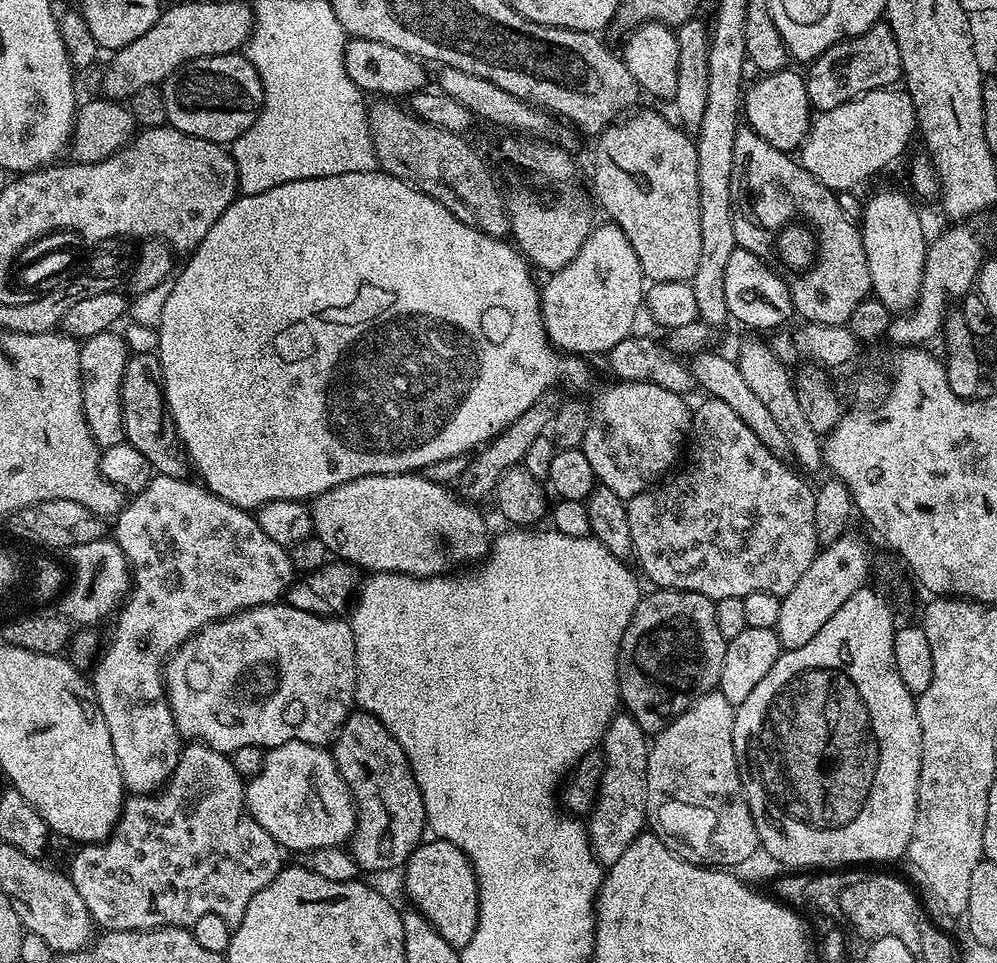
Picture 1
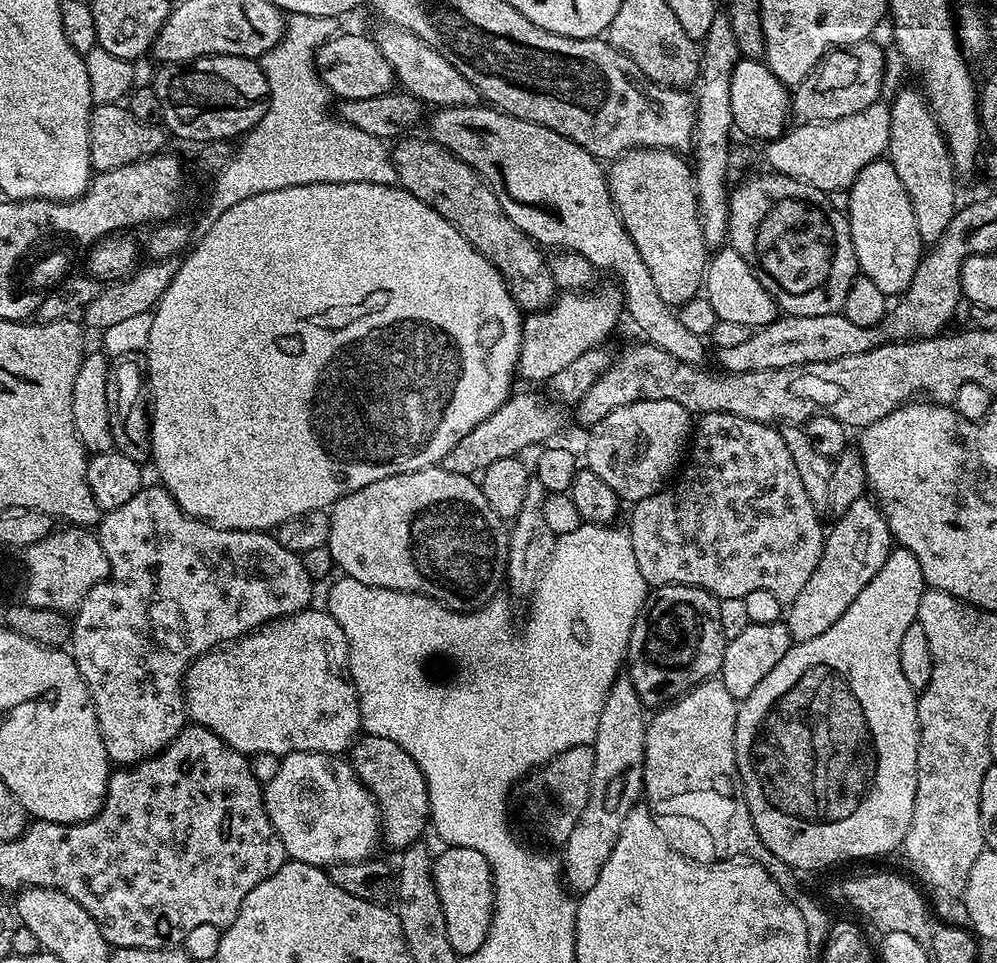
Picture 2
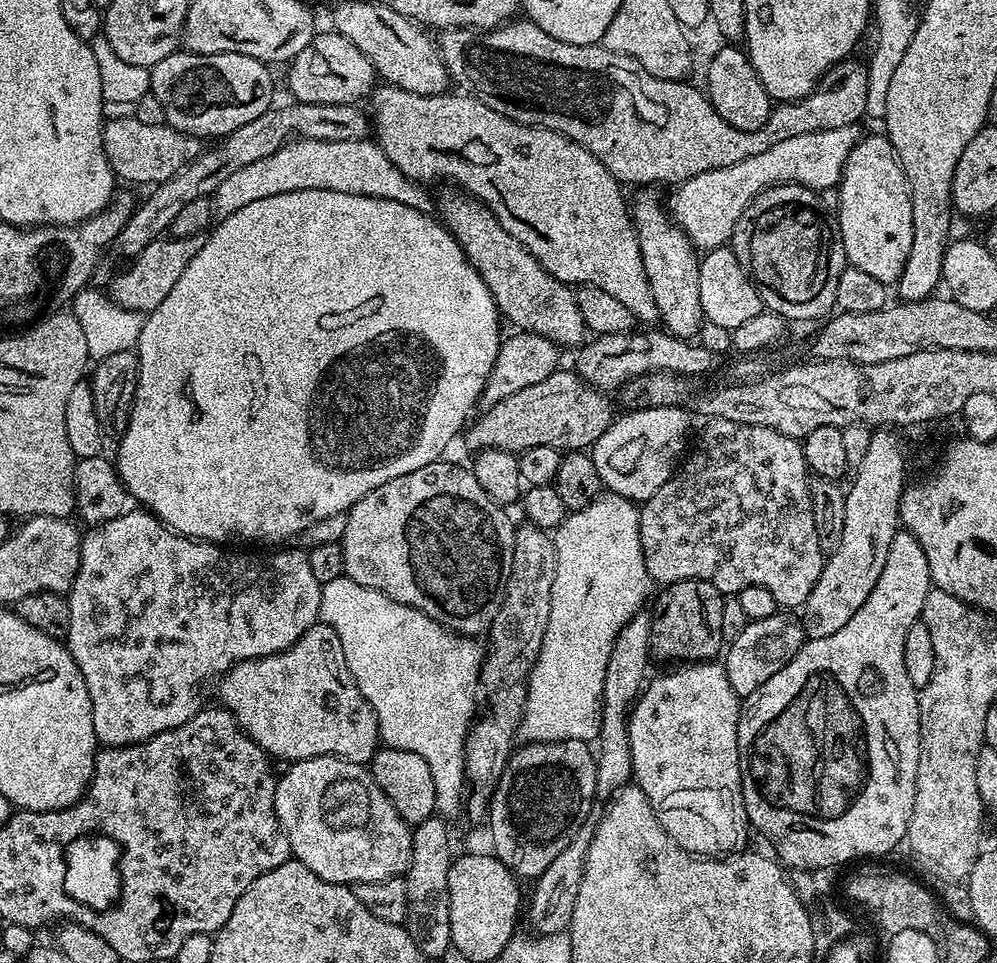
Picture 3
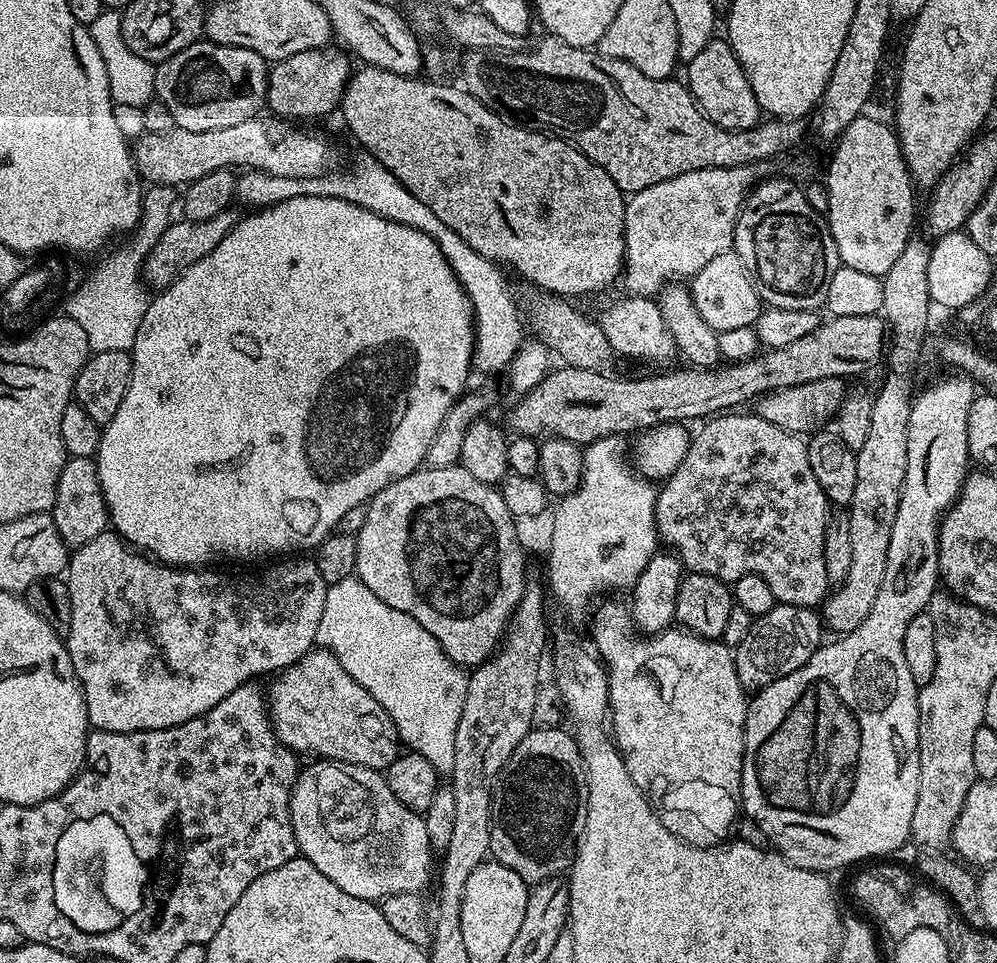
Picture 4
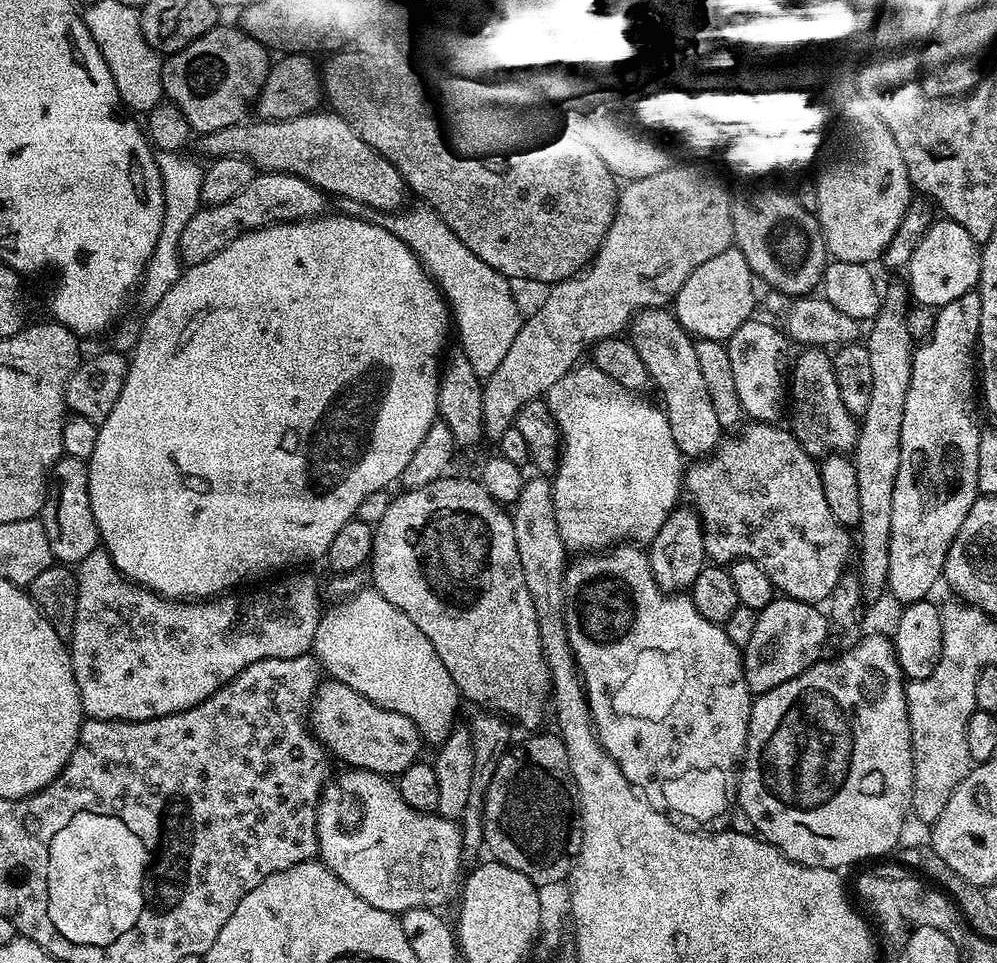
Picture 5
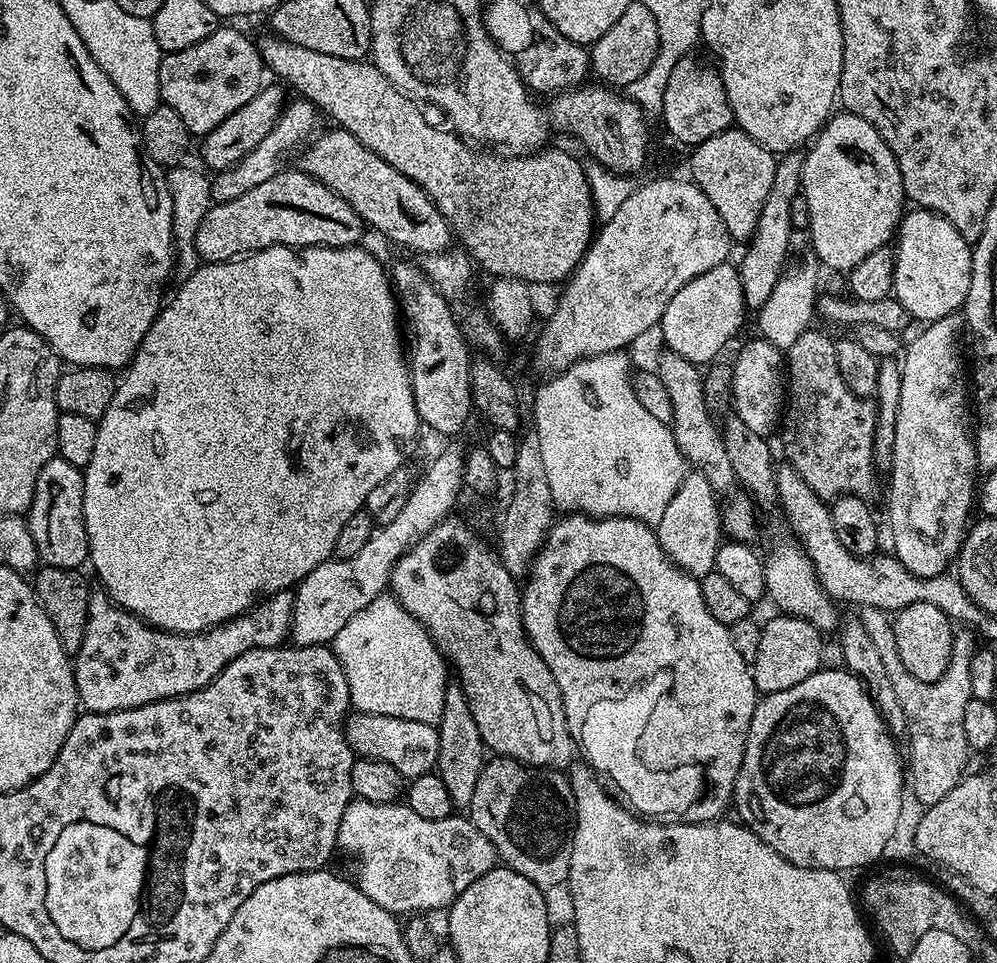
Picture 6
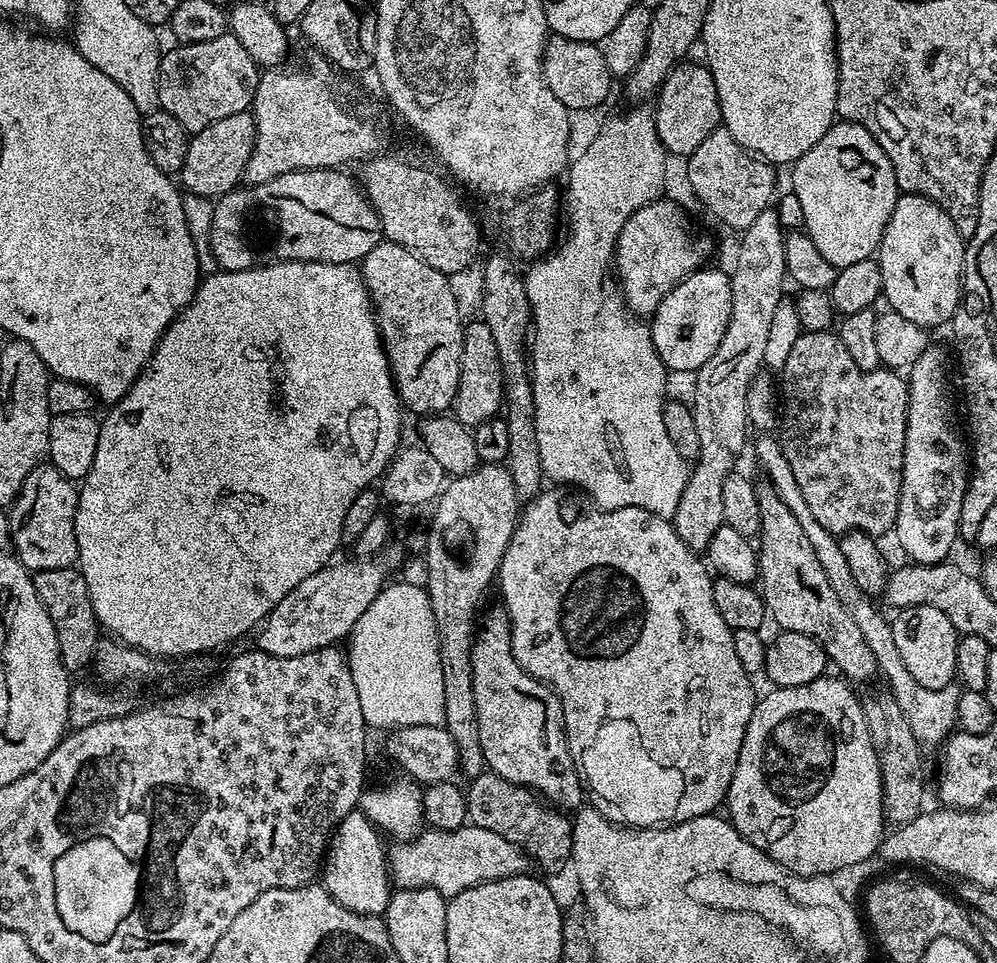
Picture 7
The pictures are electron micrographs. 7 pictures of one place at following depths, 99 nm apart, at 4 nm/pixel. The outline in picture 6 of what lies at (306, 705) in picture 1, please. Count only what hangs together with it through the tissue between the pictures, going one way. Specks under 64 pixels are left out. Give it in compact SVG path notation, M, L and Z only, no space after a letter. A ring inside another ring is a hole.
M353 711L344 722L344 733L357 757L389 763L404 778L421 776L436 767L440 734L433 725L426 722Z

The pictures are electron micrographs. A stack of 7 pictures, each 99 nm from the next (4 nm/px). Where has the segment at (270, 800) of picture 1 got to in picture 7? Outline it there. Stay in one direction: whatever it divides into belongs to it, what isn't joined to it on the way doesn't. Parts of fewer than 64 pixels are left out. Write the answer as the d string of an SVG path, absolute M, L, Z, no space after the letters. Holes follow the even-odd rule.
M473 824L445 832L437 828L424 830L416 839L393 843L387 853L390 879L397 889L433 888L445 898L486 882L523 876L530 868L528 855L518 846L506 842L494 830L482 830Z

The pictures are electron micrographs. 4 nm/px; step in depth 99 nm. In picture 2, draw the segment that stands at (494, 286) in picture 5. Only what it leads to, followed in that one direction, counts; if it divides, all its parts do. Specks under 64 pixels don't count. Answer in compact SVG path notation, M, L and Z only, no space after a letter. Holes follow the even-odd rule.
M310 14L289 15L284 25L284 37L270 49L265 56L259 57L260 69L268 83L268 109L266 114L239 141L232 153L232 161L215 173L212 193L208 196L208 209L200 216L201 233L210 230L210 226L230 206L238 206L245 198L254 198L254 194L262 194L270 190L282 190L290 186L306 186L307 184L341 184L342 182L374 182L375 184L396 184L396 167L392 154L381 137L366 134L366 130L358 130L358 126L350 126L350 122L341 120L339 115L328 113L330 93L320 81L316 72L316 52L331 36L337 35L337 21L331 16L311 16Z

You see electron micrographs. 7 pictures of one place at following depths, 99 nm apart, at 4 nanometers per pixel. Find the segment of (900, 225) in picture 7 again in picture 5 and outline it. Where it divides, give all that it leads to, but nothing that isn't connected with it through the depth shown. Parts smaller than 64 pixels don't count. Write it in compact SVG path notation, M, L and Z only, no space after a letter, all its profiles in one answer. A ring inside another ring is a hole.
M947 218L937 219L912 252L906 269L906 286L911 299L917 305L939 310L946 302L954 302L954 298L962 298L962 294L973 291L980 282L981 251L981 245L970 238L962 226Z

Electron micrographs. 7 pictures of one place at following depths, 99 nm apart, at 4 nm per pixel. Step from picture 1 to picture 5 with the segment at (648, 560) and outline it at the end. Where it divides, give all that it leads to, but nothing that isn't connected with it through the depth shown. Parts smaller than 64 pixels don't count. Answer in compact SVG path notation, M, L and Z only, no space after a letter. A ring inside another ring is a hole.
M748 422L735 434L721 439L720 445L710 456L697 459L687 465L682 481L683 491L689 496L691 507L700 518L700 525L704 528L704 550L709 561L720 566L730 566L736 560L749 560L758 562L766 574L770 574L770 582L776 587L777 593L783 594L790 600L801 600L807 604L819 605L822 598L830 594L838 586L838 582L844 576L849 567L848 559L854 556L854 540L850 537L849 529L839 524L830 514L830 505L826 502L826 494L822 494L822 478L820 477L820 465L802 446L798 443L787 427L780 428L776 424L762 424L759 422Z

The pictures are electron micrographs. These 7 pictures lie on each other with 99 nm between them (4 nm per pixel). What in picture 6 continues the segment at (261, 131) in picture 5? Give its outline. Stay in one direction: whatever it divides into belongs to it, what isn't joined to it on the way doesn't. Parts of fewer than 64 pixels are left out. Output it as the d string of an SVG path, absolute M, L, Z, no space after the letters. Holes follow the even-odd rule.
M339 126L333 129L333 132L321 131L299 153L299 171L322 182L322 186L334 190L338 198L350 202L350 206L354 206L356 213L364 219L371 231L373 228L374 231L381 232L386 239L410 248L415 254L445 251L451 245L448 243L453 243L454 240L452 227L446 222L438 206L434 206L431 198L414 181L406 178L406 174L398 174L398 170L394 170L390 162L378 158L378 154L362 146L362 142L354 138L354 134Z

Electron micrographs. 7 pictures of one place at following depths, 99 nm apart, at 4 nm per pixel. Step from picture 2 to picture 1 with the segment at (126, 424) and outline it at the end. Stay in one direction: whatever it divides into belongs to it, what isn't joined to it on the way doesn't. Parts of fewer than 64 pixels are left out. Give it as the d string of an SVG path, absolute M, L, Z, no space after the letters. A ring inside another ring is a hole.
M155 351L150 353L132 352L126 362L126 370L122 374L122 426L124 439L134 450L145 456L150 462L153 473L169 476L170 478L185 478L190 472L188 453L184 450L184 443L168 412L164 402L164 390L160 383L162 370L160 357Z

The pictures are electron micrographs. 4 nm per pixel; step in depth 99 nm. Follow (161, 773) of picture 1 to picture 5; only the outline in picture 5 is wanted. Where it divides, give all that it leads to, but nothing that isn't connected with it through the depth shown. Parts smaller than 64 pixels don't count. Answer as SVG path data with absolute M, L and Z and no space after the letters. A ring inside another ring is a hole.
M97 550L97 551L94 551L94 552L91 552L91 553L90 553L90 554L86 554L86 558L82 558L82 562L81 562L81 563L80 563L80 564L78 564L78 565L75 565L75 568L74 568L74 571L75 571L75 573L76 573L76 581L77 581L77 582L78 582L78 610L77 610L77 611L76 611L76 613L75 613L75 614L74 614L74 630L73 630L73 631L72 631L72 638L71 638L71 641L70 641L70 651L71 651L71 653L72 653L72 669L73 669L73 670L74 670L74 678L75 678L75 679L76 679L76 685L77 685L77 686L78 686L78 690L79 690L79 691L80 691L80 706L81 706L81 709L82 709L82 712L83 712L83 715L84 715L84 716L85 716L85 717L88 717L88 718L91 718L91 719L94 719L94 720L149 720L149 719L150 719L150 718L162 718L162 717L163 717L163 716L165 716L165 715L166 715L166 714L178 714L178 713L179 713L179 712L181 712L181 711L182 711L182 710L190 710L190 709L191 709L191 708L193 708L193 707L194 707L194 706L198 706L198 702L206 702L206 698L210 698L210 694L214 694L214 693L215 693L215 692L216 692L216 691L218 691L218 690L219 690L219 688L221 688L221 687L222 687L222 686L226 686L226 685L227 685L227 684L229 684L229 682L230 682L230 681L232 681L232 680L233 680L233 679L234 679L234 677L235 677L235 676L236 676L236 675L238 675L238 674L239 674L239 672L241 672L241 671L242 671L242 670L246 670L246 666L254 666L254 662L262 662L262 661L263 661L263 660L265 660L265 659L266 659L266 658L298 658L298 657L299 657L299 656L306 656L306 655L309 655L309 653L311 653L311 652L312 652L312 643L313 643L313 642L314 642L314 634L318 634L318 622L319 622L319 621L320 621L320 618L321 618L321 615L322 615L322 607L321 607L321 608L320 608L320 588L319 588L319 586L318 586L318 585L316 585L316 580L315 580L315 578L314 578L314 577L312 577L312 576L307 576L307 574L306 574L306 573L304 573L304 572L307 572L307 571L304 571L304 570L296 570L296 571L293 571L293 572L292 572L292 573L291 573L291 574L284 574L284 575L281 575L281 576L280 576L280 577L279 577L279 578L276 578L276 579L280 579L280 578L281 578L281 580L276 580L276 581L274 581L274 582L273 582L273 584L268 584L268 585L266 585L266 586L265 586L265 588L256 588L256 589L254 589L254 590L253 590L253 592L244 592L244 591L248 591L248 590L240 590L240 591L237 591L237 592L236 592L236 593L235 593L235 594L221 594L221 595L219 595L219 596L217 596L217 597L215 597L215 598L205 598L205 599L203 599L203 600L197 600L197 601L195 601L195 602L185 602L185 601L182 601L182 600L168 600L168 599L166 599L166 598L165 598L165 596L160 596L160 595L158 595L158 593L156 593L156 592L152 592L152 591L150 591L150 589L148 589L148 588L143 588L143 586L142 586L142 585L141 585L141 584L136 584L136 583L135 583L135 582L134 582L134 581L133 581L133 580L127 580L127 578L125 578L125 577L124 577L124 576L123 576L123 574L121 574L121 573L120 573L120 572L119 572L119 571L118 571L118 569L116 569L116 567L115 567L115 566L114 566L114 562L113 562L113 561L112 561L112 560L111 560L111 558L110 558L110 557L109 557L109 556L108 556L108 554L107 554L107 552L105 552L105 551L103 551L103 550Z

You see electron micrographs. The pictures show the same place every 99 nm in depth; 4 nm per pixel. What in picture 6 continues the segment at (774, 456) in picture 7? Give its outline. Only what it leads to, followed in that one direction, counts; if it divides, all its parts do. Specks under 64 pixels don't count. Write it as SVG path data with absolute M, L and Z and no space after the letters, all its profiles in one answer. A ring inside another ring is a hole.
M863 606L858 615L862 626L866 626L866 634L870 634L874 642L874 650L882 654L886 675L898 693L898 702L902 702L902 714L906 714L906 780L910 792L925 806L942 802L942 798L946 798L946 794L950 794L950 790L954 790L954 786L964 779L964 767L970 757L962 717L966 702L973 700L970 694L970 658L976 653L977 637L968 630L957 631L952 637L950 666L946 666L946 674L942 674L938 682L918 682L918 678L914 678L914 674L902 666L902 658L898 658L898 646L894 642L889 613L879 611L874 606Z

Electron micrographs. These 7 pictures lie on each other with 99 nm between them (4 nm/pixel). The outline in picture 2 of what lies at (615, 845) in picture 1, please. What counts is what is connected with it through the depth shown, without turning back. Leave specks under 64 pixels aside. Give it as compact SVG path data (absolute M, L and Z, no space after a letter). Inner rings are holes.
M627 675L617 676L606 694L602 714L598 714L598 734L591 744L594 750L594 774L590 778L590 798L582 818L570 830L570 838L562 846L562 875L573 893L583 894L598 882L626 814L641 803L644 796L644 747L646 746L646 709Z

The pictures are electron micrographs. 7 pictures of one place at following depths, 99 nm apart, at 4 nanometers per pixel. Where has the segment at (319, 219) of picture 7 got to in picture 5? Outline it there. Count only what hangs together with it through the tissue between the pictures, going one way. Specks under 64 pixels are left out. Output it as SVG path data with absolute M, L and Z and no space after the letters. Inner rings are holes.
M260 172L253 175L250 186L230 198L230 202L222 202L222 206L213 208L201 207L186 223L180 240L181 261L188 266L206 262L244 232L253 232L271 224L291 224L297 220L319 217L325 211L324 200L325 193L302 178L285 172Z

